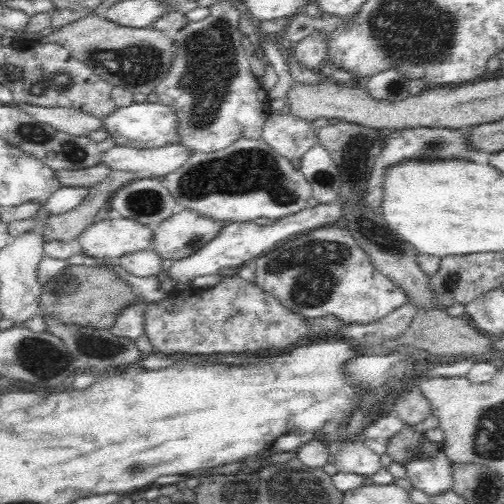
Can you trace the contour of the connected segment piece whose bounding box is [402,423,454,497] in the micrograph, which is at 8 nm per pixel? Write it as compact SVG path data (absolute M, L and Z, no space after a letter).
M416 424L411 428L421 435L421 442L416 446L417 456L402 465L406 469L404 479L407 484L410 484L411 488L426 492L429 497L452 490L453 468L443 454L440 444L423 436L427 430L424 424Z

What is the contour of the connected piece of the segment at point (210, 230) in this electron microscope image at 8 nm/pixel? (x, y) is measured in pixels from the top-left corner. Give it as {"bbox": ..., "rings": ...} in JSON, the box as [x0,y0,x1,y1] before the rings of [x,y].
{"bbox":[152,209,222,260],"rings":[[[182,209],[152,230],[152,251],[164,260],[182,260],[210,242],[222,228],[222,221]]]}

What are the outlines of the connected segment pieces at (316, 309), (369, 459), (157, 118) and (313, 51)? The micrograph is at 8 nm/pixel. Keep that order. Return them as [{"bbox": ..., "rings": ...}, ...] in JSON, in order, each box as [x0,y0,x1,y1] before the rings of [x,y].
[{"bbox":[255,225,407,324],"rings":[[[342,225],[317,228],[271,250],[256,260],[255,283],[270,293],[284,308],[305,318],[336,316],[345,324],[374,322],[407,302],[406,293],[390,279],[378,273],[370,257],[360,248],[352,233]]]},{"bbox":[334,437,381,479],"rings":[[[360,437],[344,439],[335,457],[334,466],[338,472],[345,474],[356,474],[369,479],[381,469],[379,456],[368,449]]]},{"bbox":[102,103,176,149],"rings":[[[132,103],[116,108],[102,119],[102,129],[108,132],[114,146],[128,146],[137,149],[156,148],[176,143],[176,115],[174,109],[160,103]]]},{"bbox":[289,33,327,70],"rings":[[[312,33],[291,48],[292,57],[289,63],[301,66],[305,70],[325,70],[327,44],[322,33]]]}]

